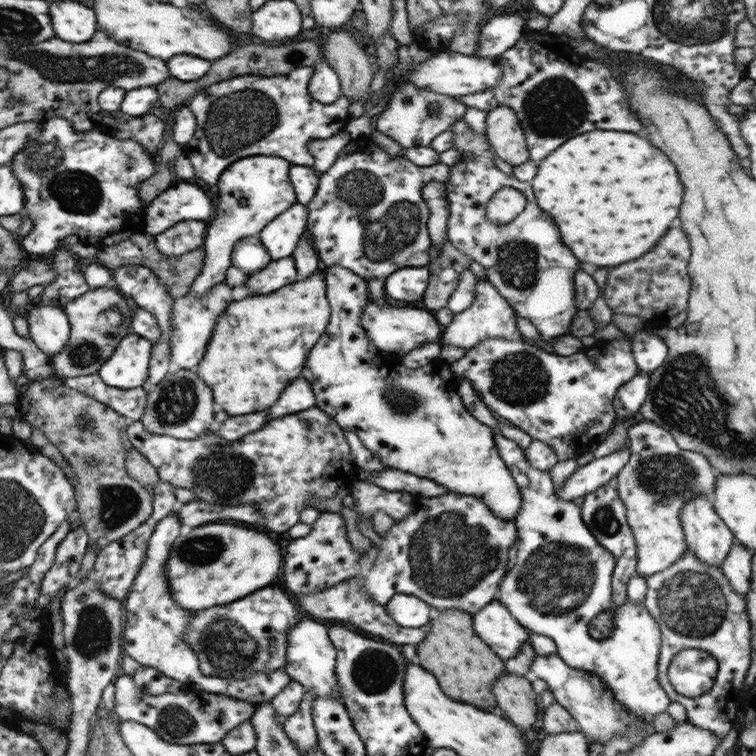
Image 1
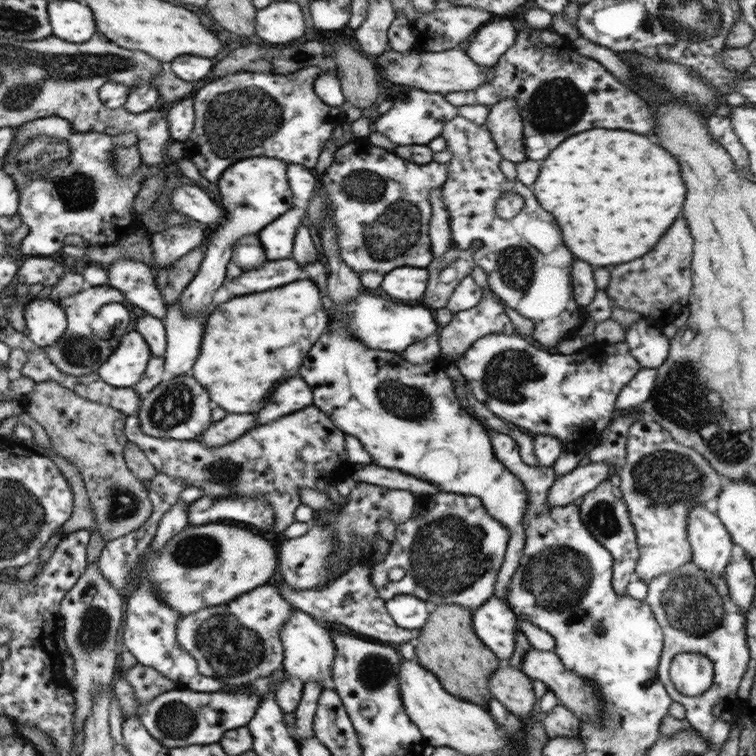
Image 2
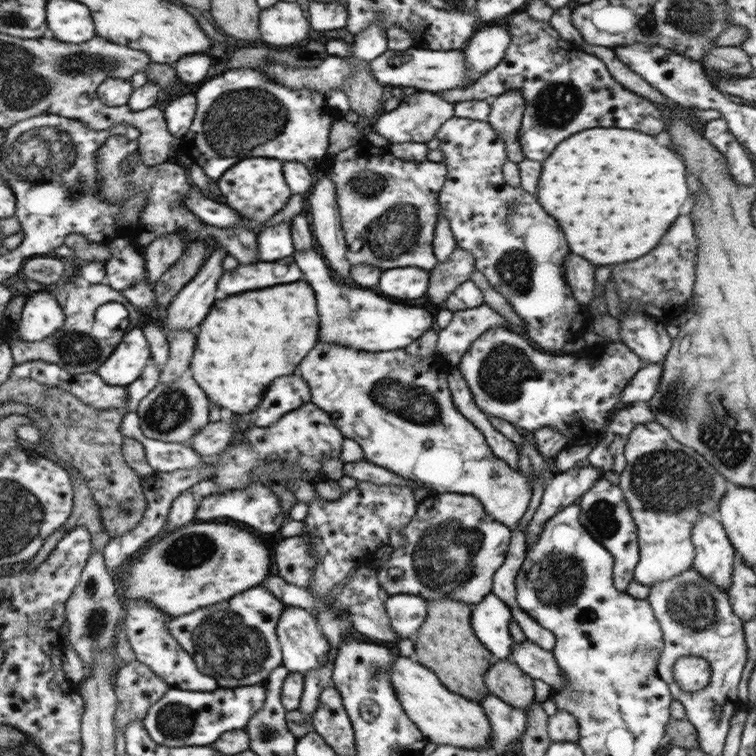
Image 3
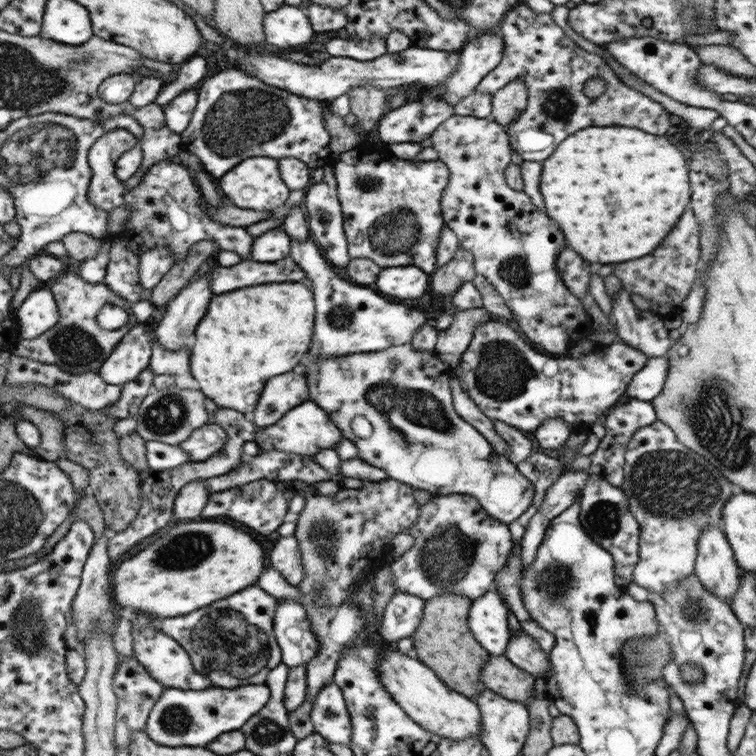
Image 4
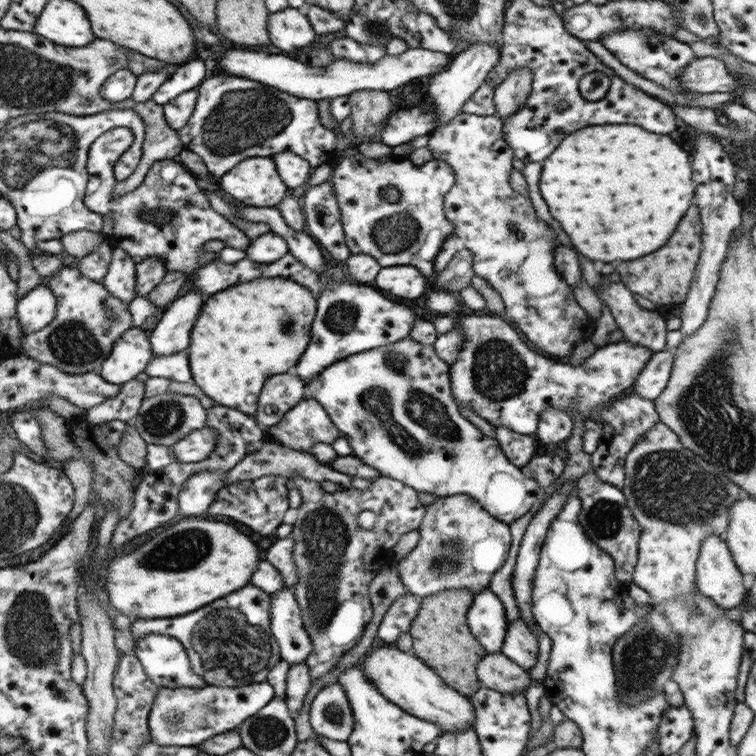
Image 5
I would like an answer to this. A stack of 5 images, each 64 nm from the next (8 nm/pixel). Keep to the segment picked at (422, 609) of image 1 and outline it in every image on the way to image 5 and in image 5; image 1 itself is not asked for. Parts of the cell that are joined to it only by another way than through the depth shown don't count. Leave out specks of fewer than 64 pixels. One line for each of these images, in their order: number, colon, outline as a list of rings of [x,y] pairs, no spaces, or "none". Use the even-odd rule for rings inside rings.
2: [[[393,596],[391,600],[385,602],[385,608],[387,608],[391,620],[395,620],[395,624],[399,628],[419,630],[429,620],[431,604],[427,604],[425,600],[419,600],[415,596]]]
3: [[[395,594],[383,600],[385,602],[385,612],[389,616],[391,628],[395,630],[397,638],[413,638],[419,626],[427,618],[427,606],[429,602],[419,598],[419,596],[403,596]]]
4: [[[395,594],[389,598],[383,620],[379,626],[379,636],[387,642],[397,642],[401,638],[411,638],[421,622],[425,600],[409,594]]]
5: [[[405,594],[405,596],[397,596],[393,600],[393,604],[387,608],[379,628],[377,628],[377,638],[381,638],[383,642],[395,644],[397,636],[401,632],[409,632],[411,622],[415,620],[417,612],[421,608],[421,598]]]

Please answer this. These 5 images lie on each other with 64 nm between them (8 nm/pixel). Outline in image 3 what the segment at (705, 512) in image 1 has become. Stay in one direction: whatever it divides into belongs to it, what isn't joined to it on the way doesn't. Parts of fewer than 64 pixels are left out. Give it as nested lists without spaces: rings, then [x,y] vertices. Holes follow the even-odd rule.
[[[699,516],[691,528],[691,544],[695,548],[691,568],[727,592],[731,586],[735,548],[725,536],[721,524],[711,516]]]

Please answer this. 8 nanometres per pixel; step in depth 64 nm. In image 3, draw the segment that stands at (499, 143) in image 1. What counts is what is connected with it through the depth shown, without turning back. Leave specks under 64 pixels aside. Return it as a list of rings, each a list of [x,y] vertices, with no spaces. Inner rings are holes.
[[[507,90],[505,94],[493,98],[489,104],[491,104],[491,112],[487,116],[487,124],[491,124],[497,136],[503,140],[505,150],[507,150],[505,152],[507,162],[519,164],[521,160],[525,160],[519,140],[517,140],[521,118],[525,112],[523,96],[519,90]]]

